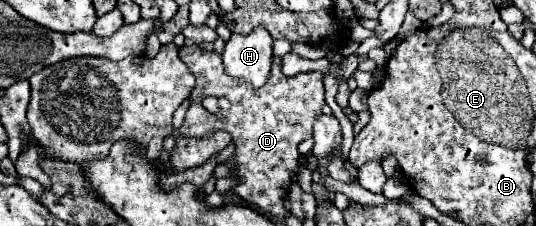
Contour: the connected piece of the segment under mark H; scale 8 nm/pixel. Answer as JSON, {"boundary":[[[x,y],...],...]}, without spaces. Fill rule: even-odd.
{"boundary":[[[254,28],[246,36],[232,34],[222,54],[226,74],[246,78],[256,88],[264,86],[272,68],[272,44],[274,38],[264,28]]]}

